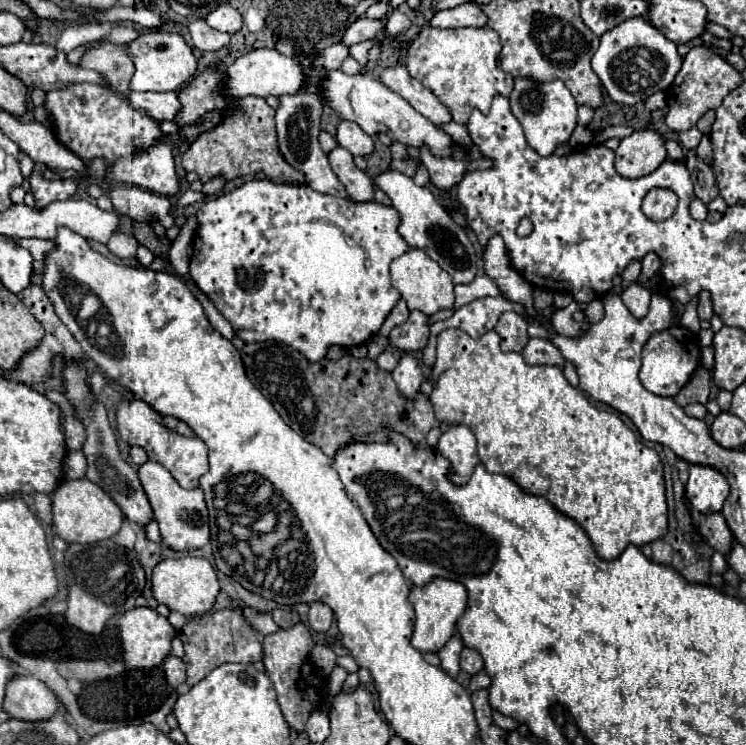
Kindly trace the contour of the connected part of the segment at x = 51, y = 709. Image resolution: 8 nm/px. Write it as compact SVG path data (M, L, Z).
M21 676L9 682L3 710L17 720L39 722L51 720L61 710L61 700L41 680Z

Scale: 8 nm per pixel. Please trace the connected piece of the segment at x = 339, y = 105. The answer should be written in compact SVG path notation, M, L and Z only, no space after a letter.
M329 70L327 78L323 82L323 96L325 102L337 112L339 118L351 120L361 126L369 136L385 132L391 140L399 140L405 146L421 146L429 144L431 152L439 158L449 156L451 152L451 136L441 132L433 122L429 122L425 116L415 112L409 102L405 102L399 94L393 94L389 88L385 88L373 74L357 74L347 76L341 70Z

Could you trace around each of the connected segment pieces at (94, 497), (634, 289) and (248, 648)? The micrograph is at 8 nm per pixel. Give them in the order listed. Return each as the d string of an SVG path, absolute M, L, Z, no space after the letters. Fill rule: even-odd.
M65 480L53 492L53 526L65 542L93 544L115 536L123 524L125 516L121 508L93 482L89 480Z
M635 280L627 288L623 288L623 292L619 296L623 298L623 304L629 308L629 312L635 318L643 318L647 314L649 302L651 302L651 292L639 280Z
M217 610L209 612L205 616L193 616L181 630L179 634L183 646L185 646L185 656L183 662L187 666L187 686L195 686L201 682L211 670L225 662L237 662L237 664L253 664L263 660L263 646L257 640L257 634L253 626L245 620L245 616L239 610Z

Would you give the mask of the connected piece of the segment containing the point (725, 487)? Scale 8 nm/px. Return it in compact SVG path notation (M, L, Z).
M691 464L685 496L695 514L717 514L729 496L729 484L715 468Z

